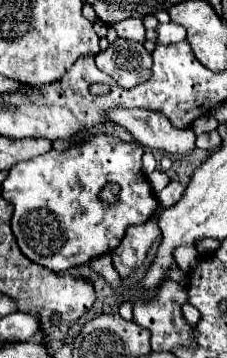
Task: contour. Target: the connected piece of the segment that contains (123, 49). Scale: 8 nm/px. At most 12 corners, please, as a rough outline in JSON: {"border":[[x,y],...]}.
{"border":[[118,38],[96,66],[118,86],[150,78],[152,56],[142,42]]}

